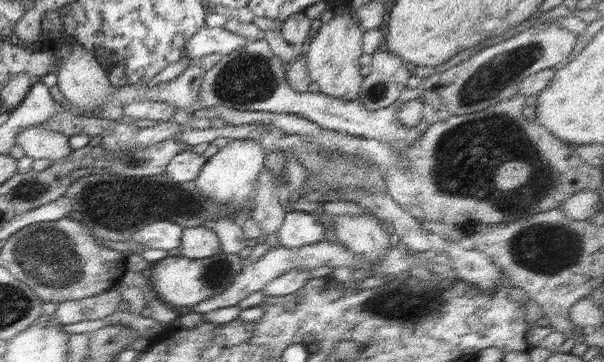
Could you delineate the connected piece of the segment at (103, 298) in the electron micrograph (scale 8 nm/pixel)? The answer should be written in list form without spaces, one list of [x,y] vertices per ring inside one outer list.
[[[114,287],[89,298],[59,303],[53,317],[60,325],[102,319],[114,313],[122,300],[122,293]]]

